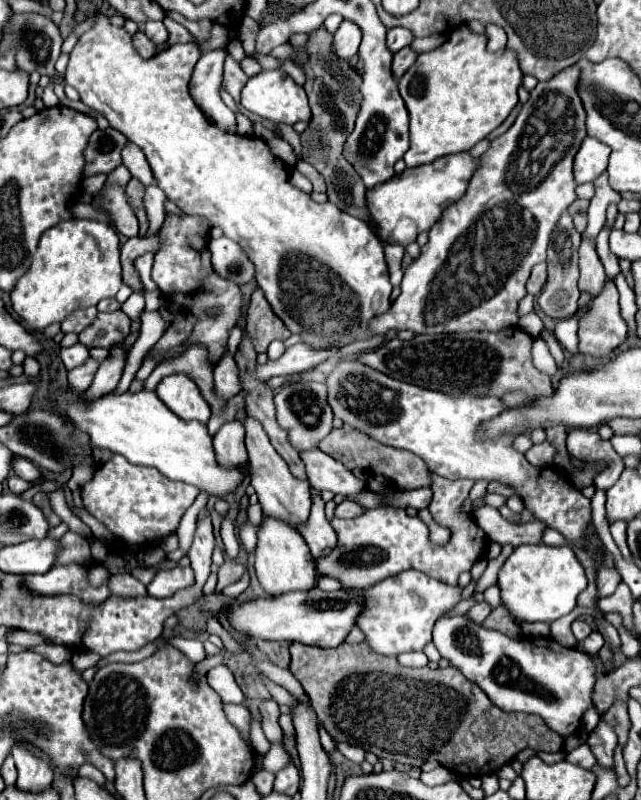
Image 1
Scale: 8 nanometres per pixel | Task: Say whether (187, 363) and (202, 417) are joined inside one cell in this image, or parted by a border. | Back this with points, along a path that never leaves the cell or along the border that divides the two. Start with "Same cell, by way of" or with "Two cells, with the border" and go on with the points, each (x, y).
Two cells, with the border (155, 391), (157, 385), (169, 375), (177, 373), (188, 375), (197, 384), (201, 395), (209, 404), (212, 414)

